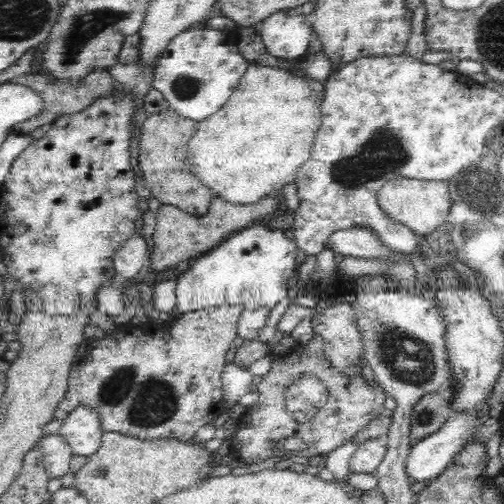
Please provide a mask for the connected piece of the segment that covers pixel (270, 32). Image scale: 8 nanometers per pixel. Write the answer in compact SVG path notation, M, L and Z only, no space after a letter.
M286 9L270 14L268 18L262 20L262 28L259 33L262 40L272 56L285 58L287 60L296 60L305 57L306 50L310 40L310 27L308 20L299 9Z

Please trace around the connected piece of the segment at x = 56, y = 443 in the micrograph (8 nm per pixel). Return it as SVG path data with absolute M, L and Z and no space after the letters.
M44 434L38 445L41 445L44 451L43 463L48 473L48 480L50 483L55 483L69 472L68 464L73 457L72 452L66 441L56 434Z

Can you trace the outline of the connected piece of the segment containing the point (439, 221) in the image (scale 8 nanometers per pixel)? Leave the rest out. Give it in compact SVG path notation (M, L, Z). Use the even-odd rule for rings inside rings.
M397 177L379 190L378 203L392 219L405 224L414 234L425 236L439 230L447 222L453 201L449 196L448 180L426 181Z

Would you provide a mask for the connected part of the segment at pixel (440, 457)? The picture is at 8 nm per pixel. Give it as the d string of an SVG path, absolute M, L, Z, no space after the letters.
M456 415L437 433L417 442L404 460L404 473L410 484L418 484L438 476L440 470L458 453L460 444L472 430L470 427L472 424L474 424L472 417Z

